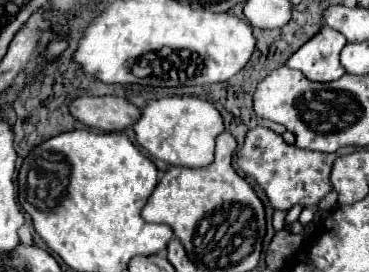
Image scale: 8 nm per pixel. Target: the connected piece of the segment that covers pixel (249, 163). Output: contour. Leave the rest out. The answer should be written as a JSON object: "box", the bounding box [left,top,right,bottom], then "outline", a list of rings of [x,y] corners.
{"box":[238,126,338,210],"outline":[[[256,126],[254,130],[250,130],[246,134],[244,146],[238,150],[238,166],[264,188],[270,204],[276,210],[290,210],[294,204],[302,204],[304,208],[316,208],[318,200],[324,198],[332,188],[330,186],[330,168],[336,158],[338,158],[336,152],[334,154],[318,154],[318,152],[310,152],[310,150],[298,150],[298,146],[286,144],[280,134],[264,128],[264,126]]]}

